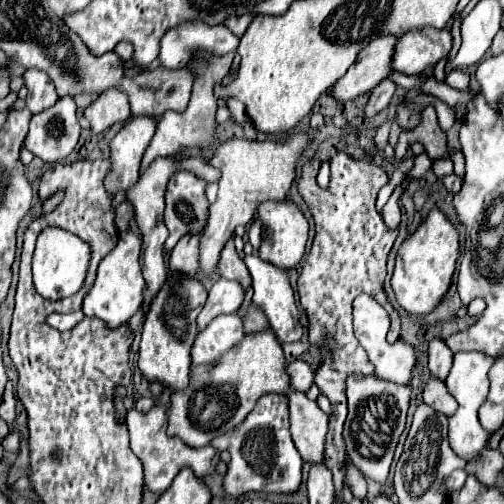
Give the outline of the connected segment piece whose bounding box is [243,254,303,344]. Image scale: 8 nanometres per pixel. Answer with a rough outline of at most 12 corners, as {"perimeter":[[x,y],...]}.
{"perimeter":[[257,254],[243,262],[253,302],[267,314],[281,344],[303,328],[285,270]]}

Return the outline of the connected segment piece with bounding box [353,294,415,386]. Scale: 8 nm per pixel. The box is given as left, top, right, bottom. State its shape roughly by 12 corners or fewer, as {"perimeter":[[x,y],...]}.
{"perimeter":[[367,294],[353,302],[355,338],[379,380],[403,386],[413,346],[385,340],[387,312]]}

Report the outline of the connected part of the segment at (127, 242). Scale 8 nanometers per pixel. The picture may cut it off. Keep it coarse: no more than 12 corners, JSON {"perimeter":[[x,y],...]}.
{"perimeter":[[121,232],[82,311],[109,328],[141,306],[141,236]]}

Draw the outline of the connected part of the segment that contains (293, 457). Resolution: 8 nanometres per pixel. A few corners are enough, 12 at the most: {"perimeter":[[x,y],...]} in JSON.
{"perimeter":[[267,394],[215,438],[223,488],[291,494],[301,456],[285,398]]}

